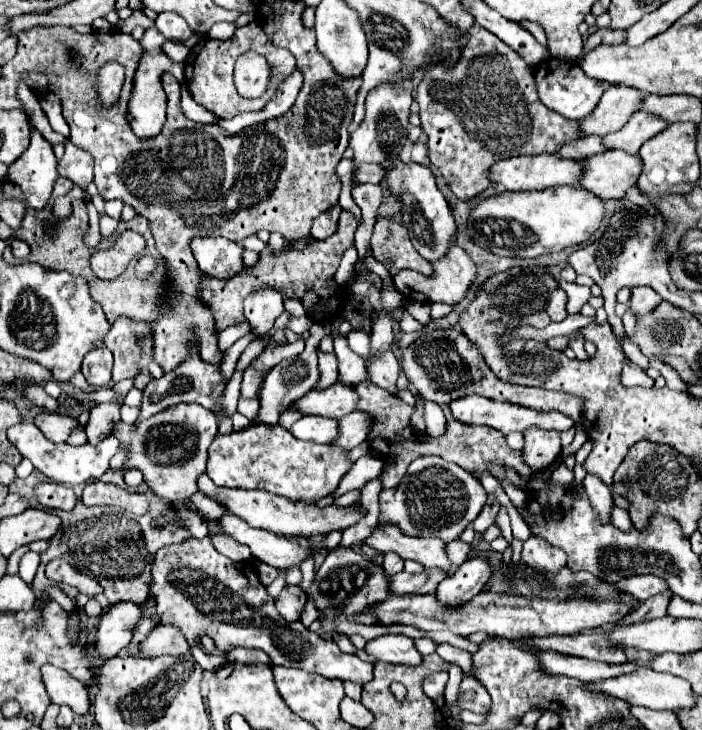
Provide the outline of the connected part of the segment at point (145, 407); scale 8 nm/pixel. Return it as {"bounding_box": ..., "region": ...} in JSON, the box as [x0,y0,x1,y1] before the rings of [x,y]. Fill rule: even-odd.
{"bounding_box":[136,355,228,423],"region":[[[192,355],[192,357],[186,359],[182,365],[178,365],[172,373],[166,373],[166,375],[160,377],[160,379],[152,379],[152,381],[146,385],[146,389],[142,391],[142,393],[144,393],[144,399],[142,399],[140,417],[138,417],[136,423],[142,423],[144,419],[156,415],[156,413],[160,413],[160,411],[164,411],[164,409],[168,409],[168,407],[172,407],[172,405],[176,405],[176,403],[182,403],[182,401],[186,401],[186,403],[200,403],[200,405],[204,405],[206,409],[210,409],[216,417],[222,419],[222,417],[226,417],[226,415],[222,413],[222,407],[218,405],[218,397],[224,393],[226,383],[228,383],[228,381],[226,381],[226,377],[222,375],[220,367],[212,367],[212,365],[204,363],[198,355]]]}

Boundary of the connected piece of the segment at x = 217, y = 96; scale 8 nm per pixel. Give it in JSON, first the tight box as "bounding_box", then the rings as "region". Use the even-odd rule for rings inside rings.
{"bounding_box":[184,25,296,119],"region":[[[242,25],[236,27],[234,35],[230,39],[204,39],[200,41],[188,55],[186,63],[184,63],[184,73],[186,73],[186,85],[194,97],[194,101],[202,107],[206,107],[210,113],[214,113],[220,119],[230,119],[242,111],[260,111],[270,97],[274,95],[274,91],[278,89],[278,85],[296,69],[296,59],[288,49],[280,49],[274,47],[272,43],[268,43],[268,37],[264,35],[264,29],[258,25]],[[244,51],[256,51],[266,55],[266,61],[270,65],[272,77],[270,77],[270,85],[266,89],[266,93],[258,99],[244,99],[238,95],[236,87],[234,87],[234,79],[232,79],[232,69],[234,69],[234,61],[238,55],[242,55]]]}

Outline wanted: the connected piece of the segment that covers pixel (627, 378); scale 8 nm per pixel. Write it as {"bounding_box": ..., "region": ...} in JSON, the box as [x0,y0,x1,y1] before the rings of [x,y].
{"bounding_box":[620,361,652,387],"region":[[[628,361],[624,363],[624,369],[622,369],[622,375],[620,375],[620,383],[624,387],[634,387],[634,385],[640,385],[640,387],[652,387],[652,379],[636,365],[630,365]]]}

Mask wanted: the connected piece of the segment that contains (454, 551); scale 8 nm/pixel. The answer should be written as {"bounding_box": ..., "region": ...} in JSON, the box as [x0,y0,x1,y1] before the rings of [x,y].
{"bounding_box":[448,541,472,567],"region":[[[452,541],[452,543],[448,543],[448,555],[450,555],[450,561],[454,563],[454,567],[460,567],[464,561],[466,561],[466,557],[468,557],[468,553],[472,551],[472,547],[468,545],[468,543],[464,543],[464,541]]]}

